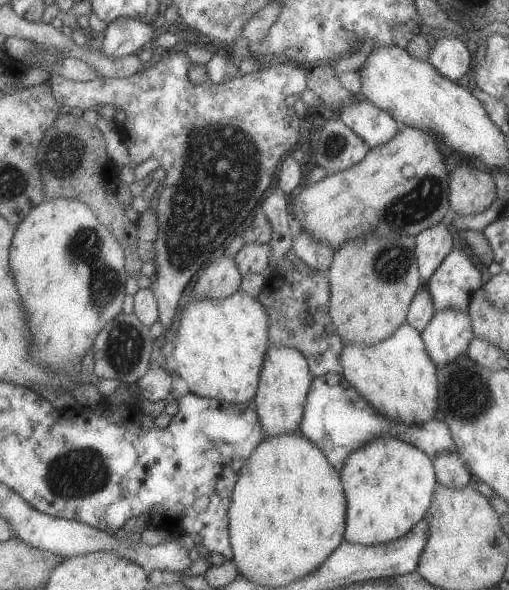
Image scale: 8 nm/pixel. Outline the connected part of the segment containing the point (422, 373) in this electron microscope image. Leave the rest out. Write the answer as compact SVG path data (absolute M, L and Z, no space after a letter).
M407 321L385 341L343 345L341 375L381 414L406 424L426 423L439 409L437 366L428 356L422 335Z

